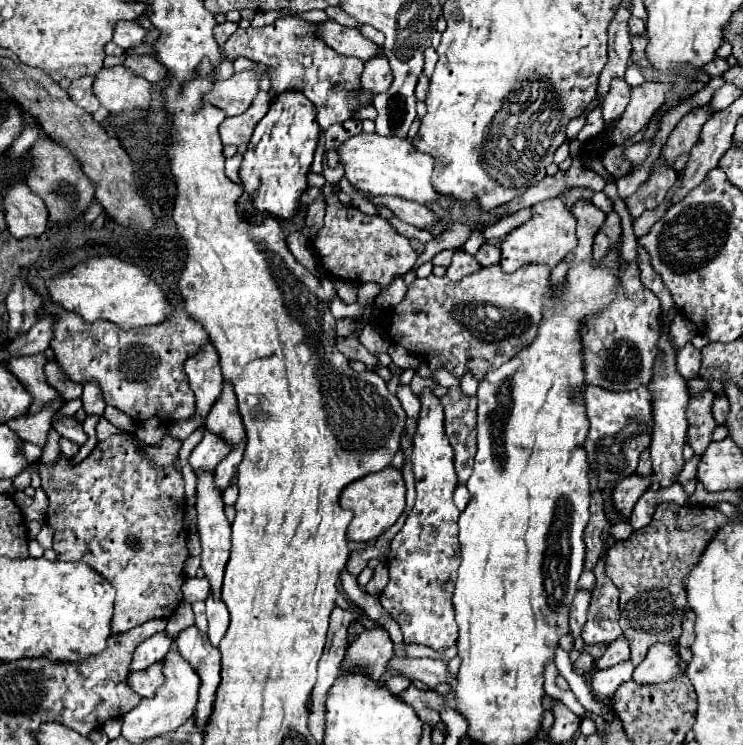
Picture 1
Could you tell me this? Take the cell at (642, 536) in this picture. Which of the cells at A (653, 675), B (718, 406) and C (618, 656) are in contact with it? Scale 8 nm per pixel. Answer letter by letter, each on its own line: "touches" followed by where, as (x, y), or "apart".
A: touches (650, 649)
B: apart
C: touches (627, 646)

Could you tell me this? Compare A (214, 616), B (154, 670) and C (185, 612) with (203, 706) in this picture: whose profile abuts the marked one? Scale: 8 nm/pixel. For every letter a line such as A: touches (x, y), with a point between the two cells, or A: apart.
A: touches (210, 642)
B: apart
C: touches (182, 630)

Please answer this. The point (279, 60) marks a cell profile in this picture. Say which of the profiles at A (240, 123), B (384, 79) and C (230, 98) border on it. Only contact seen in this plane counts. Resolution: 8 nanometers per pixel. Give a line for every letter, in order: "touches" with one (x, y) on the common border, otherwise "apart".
A: touches (270, 86)
B: touches (361, 74)
C: touches (264, 65)

